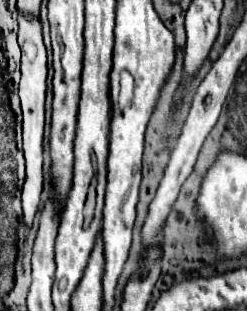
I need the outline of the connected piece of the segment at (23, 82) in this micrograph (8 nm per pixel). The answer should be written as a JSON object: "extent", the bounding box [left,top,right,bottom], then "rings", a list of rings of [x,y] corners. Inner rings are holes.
{"extent":[18,16,46,230],"rings":[[[18,16],[20,32],[18,42],[22,48],[22,78],[20,78],[20,100],[22,100],[22,112],[24,112],[24,158],[26,158],[26,182],[22,186],[22,218],[20,222],[26,226],[26,230],[32,228],[32,222],[40,210],[40,194],[44,186],[44,172],[42,172],[42,152],[44,152],[44,102],[46,102],[46,48],[42,42],[42,26],[36,18]]]}

